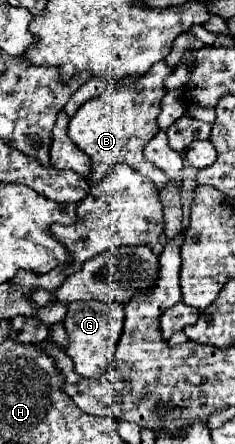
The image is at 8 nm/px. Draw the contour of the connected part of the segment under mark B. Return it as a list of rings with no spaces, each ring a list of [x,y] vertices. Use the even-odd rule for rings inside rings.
[[[162,61],[162,65],[154,65],[152,69],[141,77],[140,81],[143,80],[144,86],[138,85],[138,90],[140,91],[124,89],[124,87],[108,89],[104,95],[86,101],[76,111],[76,115],[72,117],[70,127],[68,127],[68,137],[76,143],[78,149],[82,149],[92,159],[92,177],[90,177],[92,185],[102,181],[116,163],[126,163],[130,167],[136,167],[136,171],[140,171],[148,179],[156,181],[158,189],[166,187],[166,183],[168,183],[166,173],[162,173],[158,167],[154,169],[154,165],[150,165],[144,159],[144,147],[158,133],[156,117],[160,115],[160,101],[162,101],[162,97],[166,93],[162,83],[158,83],[158,79],[164,81],[168,75],[170,75],[170,69]],[[158,67],[160,67],[160,77],[158,77]],[[120,101],[132,103],[132,109],[130,111],[128,109],[126,111],[118,111]]]

